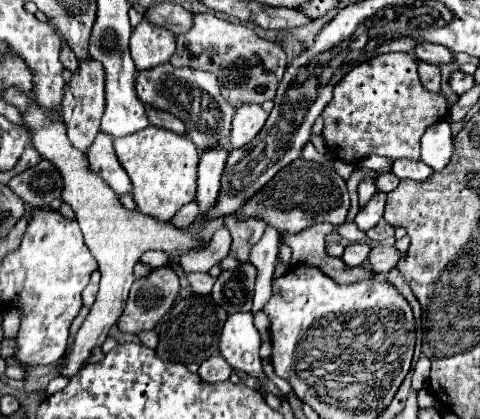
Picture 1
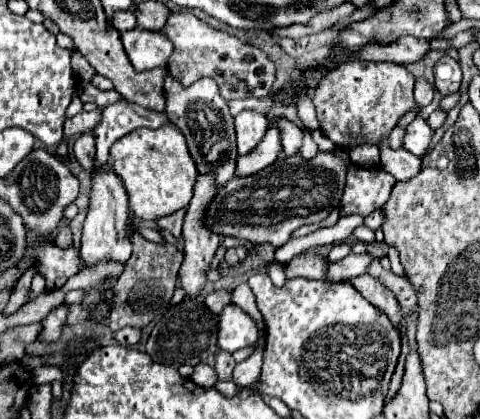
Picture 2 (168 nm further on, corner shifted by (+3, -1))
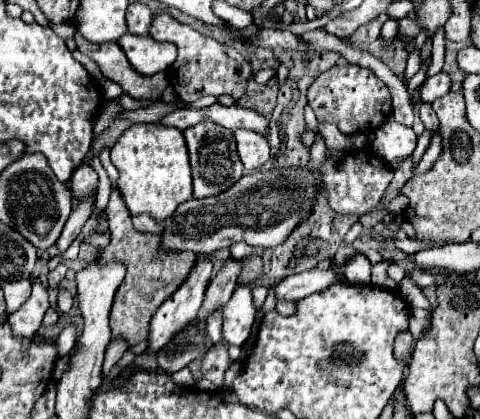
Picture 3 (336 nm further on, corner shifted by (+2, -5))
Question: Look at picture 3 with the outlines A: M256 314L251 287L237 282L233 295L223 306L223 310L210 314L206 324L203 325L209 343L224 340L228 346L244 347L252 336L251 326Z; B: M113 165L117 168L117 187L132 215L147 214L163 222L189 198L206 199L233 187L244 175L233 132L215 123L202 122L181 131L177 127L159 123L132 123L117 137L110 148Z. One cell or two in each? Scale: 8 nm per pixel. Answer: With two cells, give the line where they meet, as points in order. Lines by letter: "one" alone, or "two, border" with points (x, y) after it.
A: two, border (221, 311), (221, 336), (223, 339)
B: two, border (183, 131), (191, 173), (192, 197)

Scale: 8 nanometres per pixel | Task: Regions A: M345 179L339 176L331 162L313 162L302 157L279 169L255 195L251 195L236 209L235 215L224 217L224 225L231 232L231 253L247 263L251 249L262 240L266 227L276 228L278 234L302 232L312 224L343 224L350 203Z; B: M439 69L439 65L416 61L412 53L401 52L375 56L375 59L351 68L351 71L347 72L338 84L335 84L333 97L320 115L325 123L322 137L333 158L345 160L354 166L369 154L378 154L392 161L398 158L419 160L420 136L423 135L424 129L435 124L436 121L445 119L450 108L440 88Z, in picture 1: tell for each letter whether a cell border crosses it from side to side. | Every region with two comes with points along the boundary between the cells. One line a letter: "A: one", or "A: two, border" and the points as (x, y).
A: two, border (234, 215), (237, 219), (255, 217), (260, 219), (266, 226)
B: two, border (418, 61), (417, 75), (420, 83), (429, 91), (440, 91)

